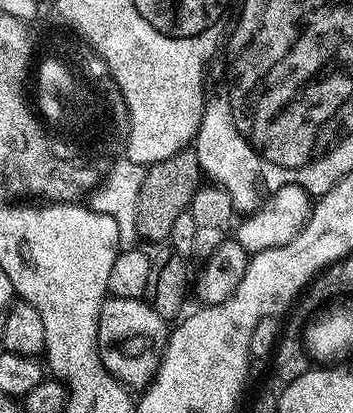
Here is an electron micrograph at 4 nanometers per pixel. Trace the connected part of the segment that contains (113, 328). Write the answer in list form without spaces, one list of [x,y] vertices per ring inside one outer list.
[[[110,296],[103,300],[100,318],[98,319],[98,359],[101,367],[106,367],[111,377],[127,389],[145,389],[146,385],[153,380],[158,373],[158,368],[162,365],[162,356],[166,352],[166,342],[168,339],[168,324],[152,310],[152,306],[147,304],[145,299],[133,300],[132,298],[120,298]]]

